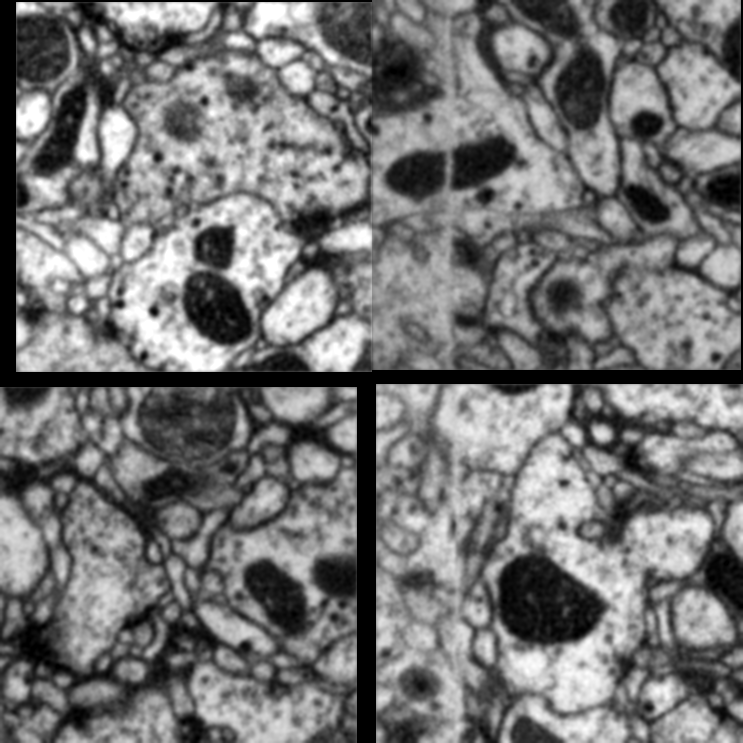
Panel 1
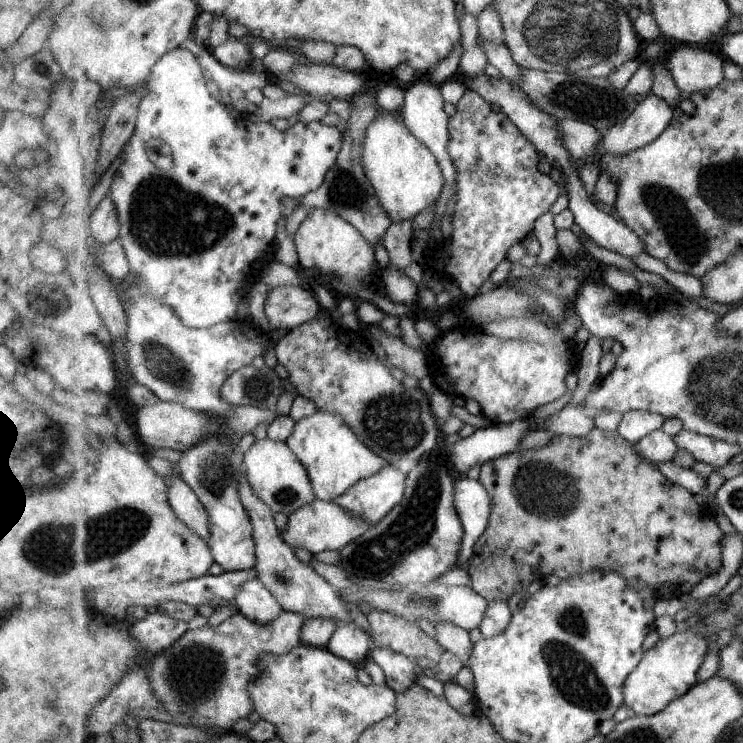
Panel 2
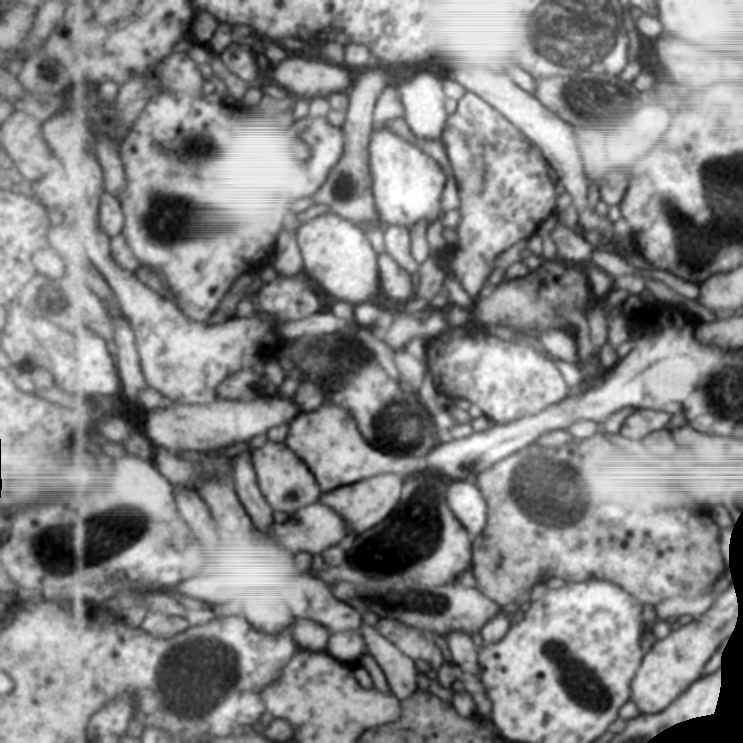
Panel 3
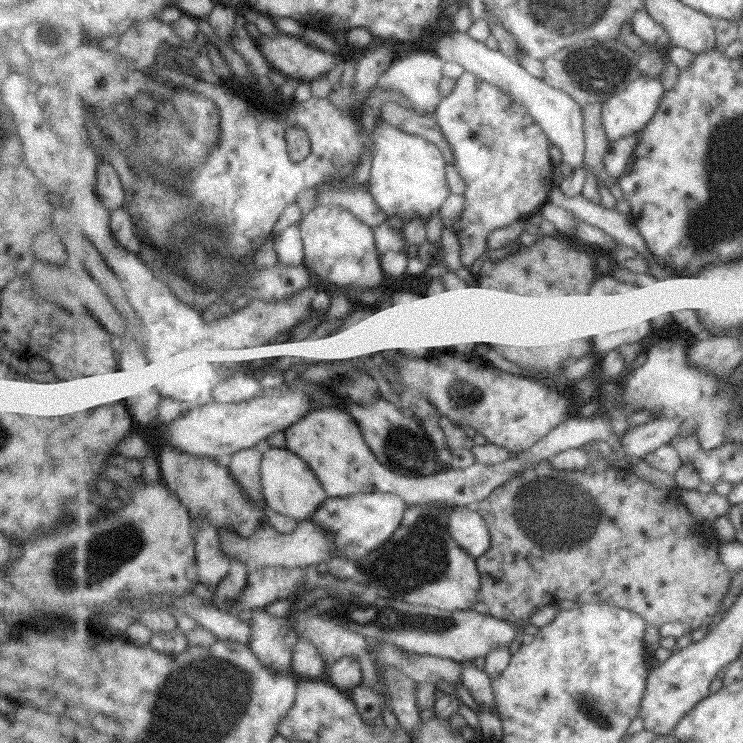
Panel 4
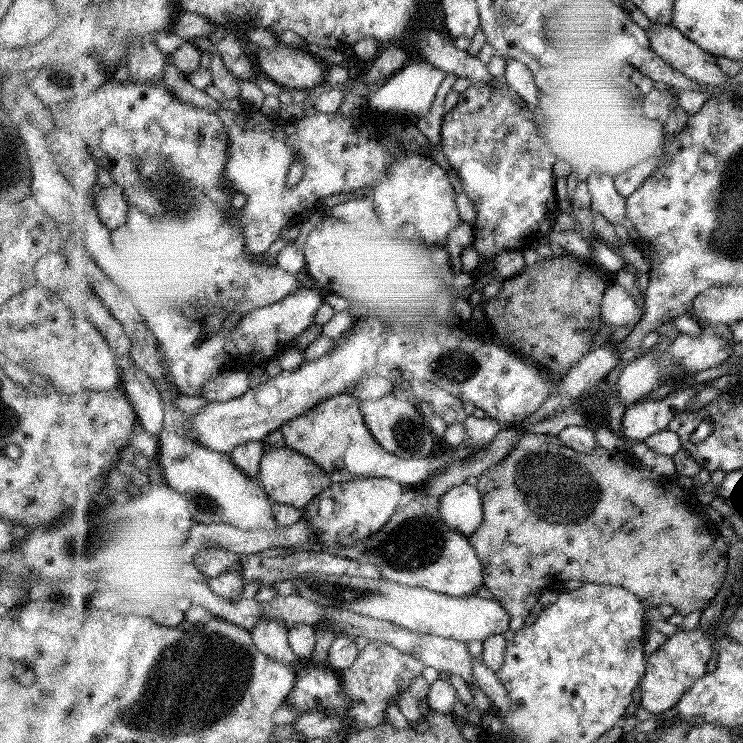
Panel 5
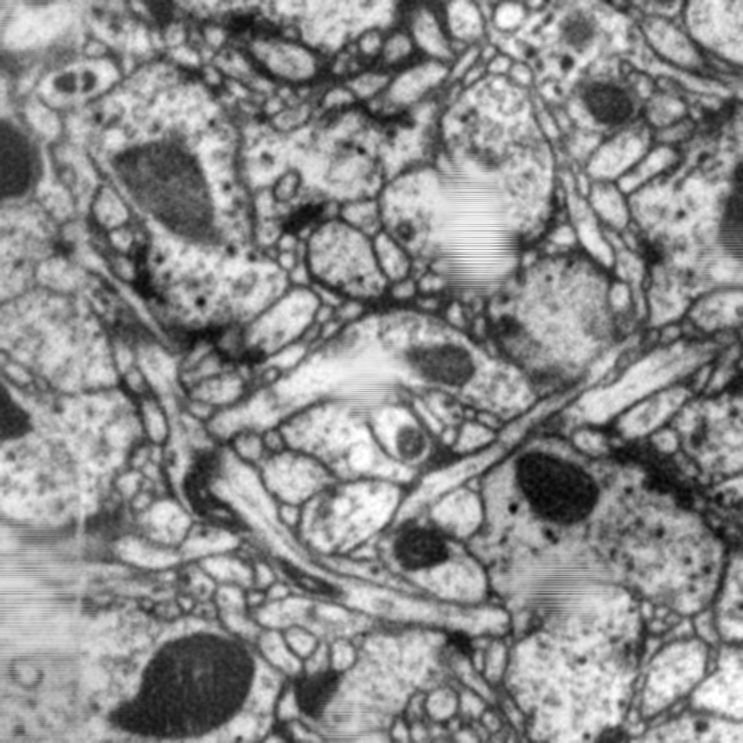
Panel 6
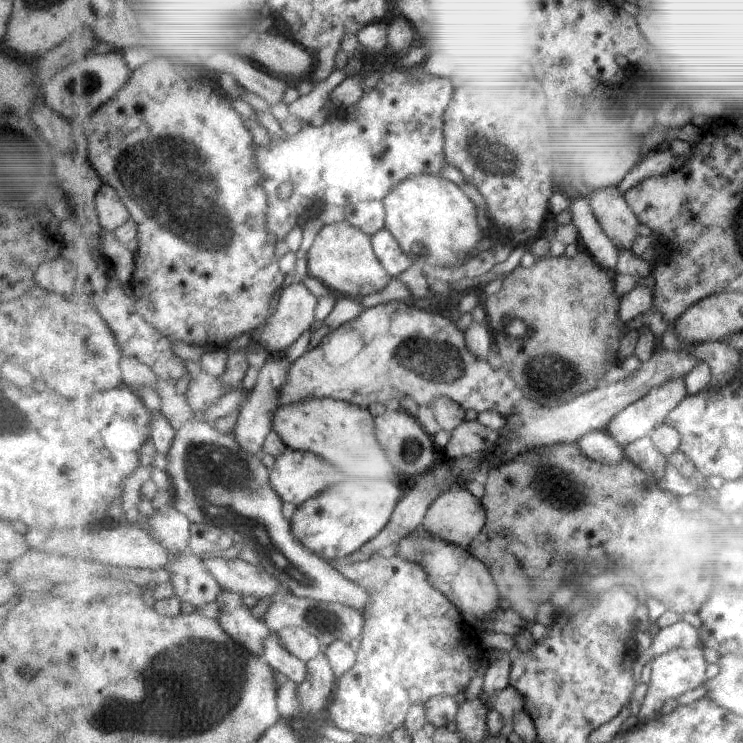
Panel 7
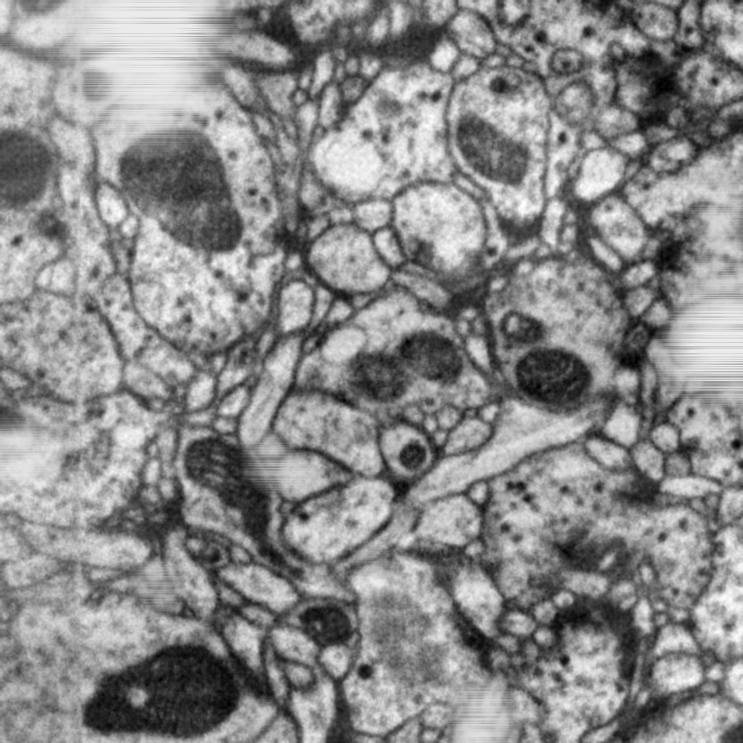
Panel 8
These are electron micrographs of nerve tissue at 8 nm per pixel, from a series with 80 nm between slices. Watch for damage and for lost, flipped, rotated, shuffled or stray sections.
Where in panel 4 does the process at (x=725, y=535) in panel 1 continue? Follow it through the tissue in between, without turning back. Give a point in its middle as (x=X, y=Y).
(x=407, y=177)

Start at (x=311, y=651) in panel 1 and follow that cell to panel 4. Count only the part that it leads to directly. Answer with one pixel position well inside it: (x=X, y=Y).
(x=716, y=172)

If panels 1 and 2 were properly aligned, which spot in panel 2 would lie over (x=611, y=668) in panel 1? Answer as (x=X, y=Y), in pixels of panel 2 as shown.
(x=235, y=284)

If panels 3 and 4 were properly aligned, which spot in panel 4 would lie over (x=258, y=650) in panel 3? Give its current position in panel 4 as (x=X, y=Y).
(x=261, y=674)

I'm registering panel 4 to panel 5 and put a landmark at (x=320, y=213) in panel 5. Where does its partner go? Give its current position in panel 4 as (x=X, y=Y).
(x=318, y=201)

